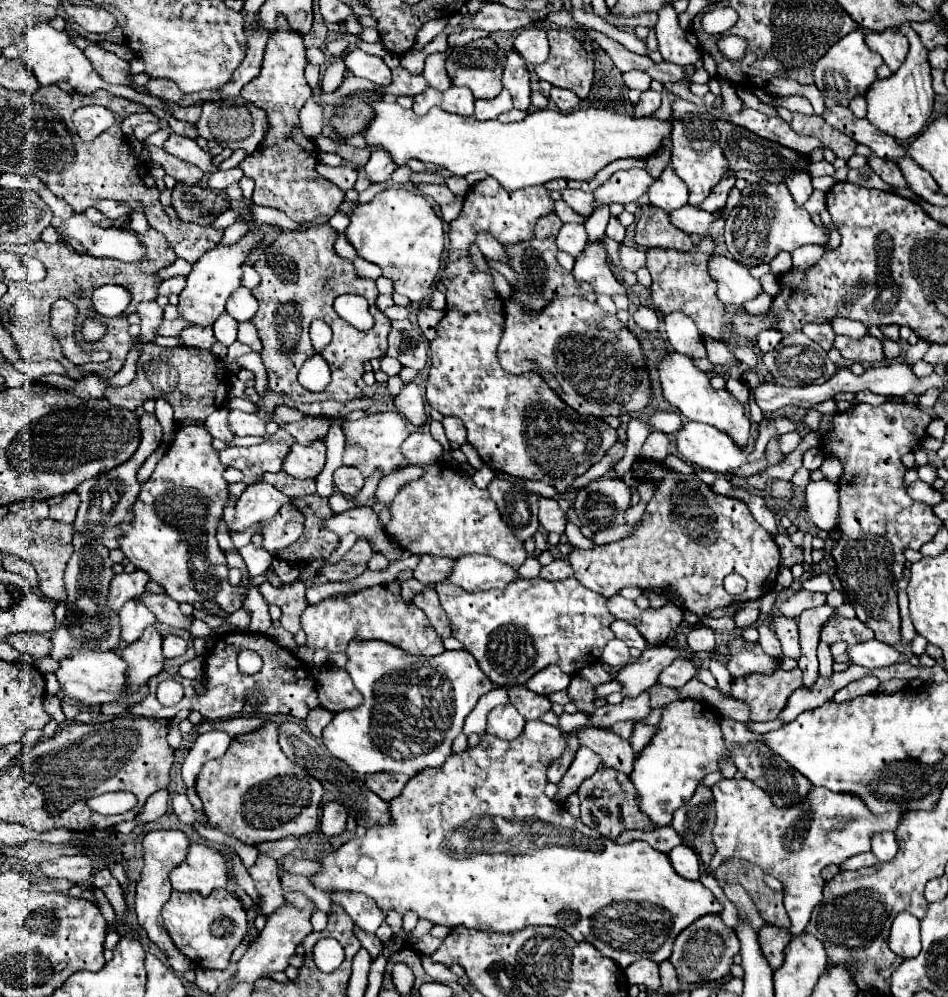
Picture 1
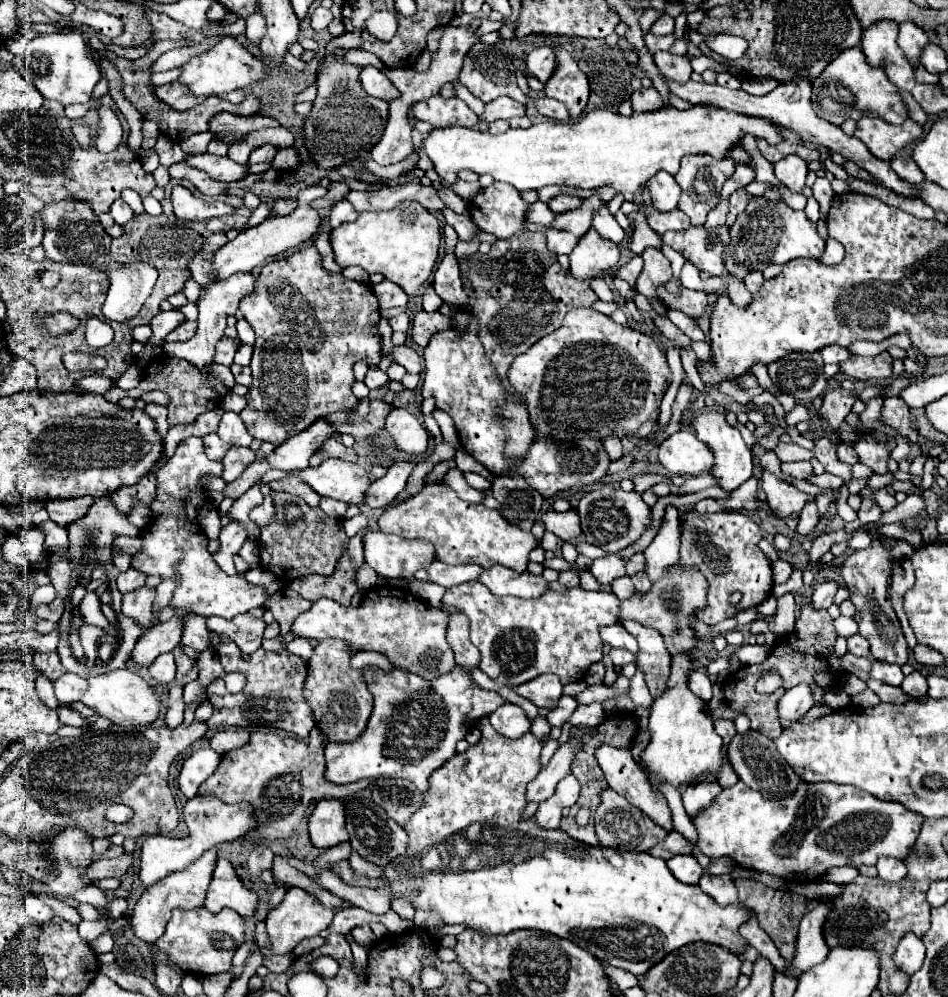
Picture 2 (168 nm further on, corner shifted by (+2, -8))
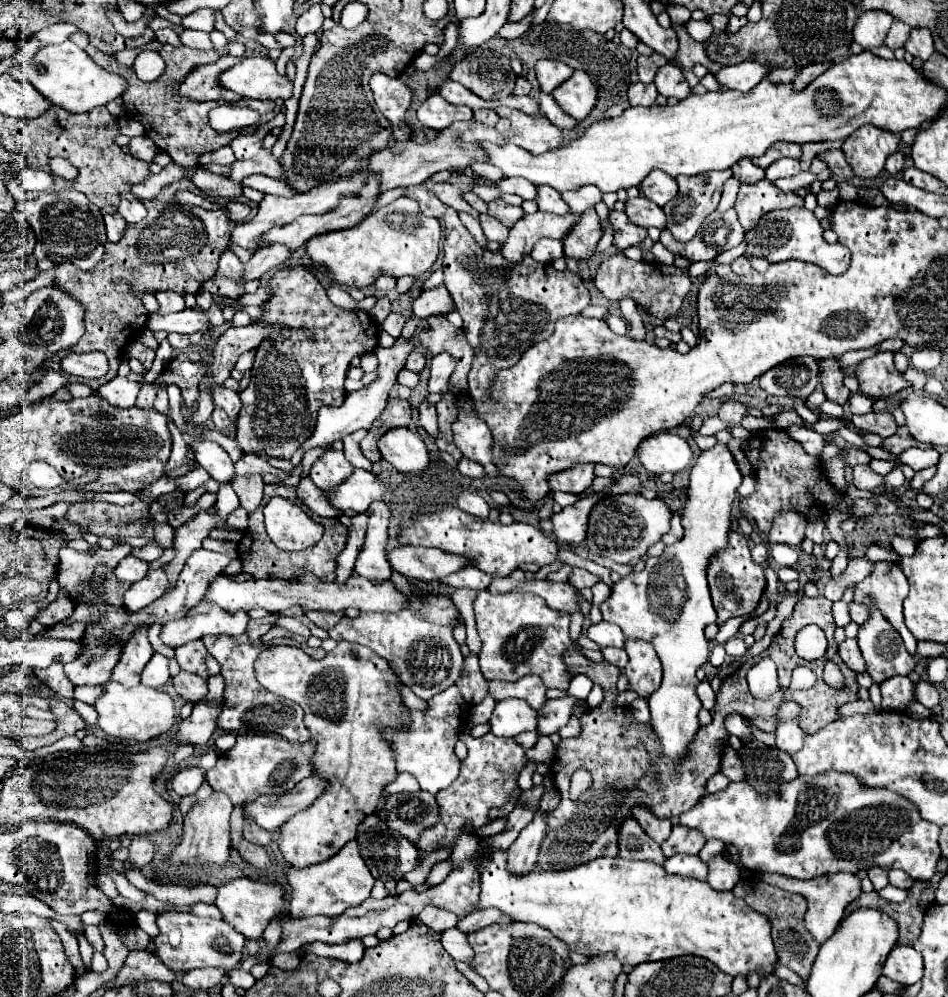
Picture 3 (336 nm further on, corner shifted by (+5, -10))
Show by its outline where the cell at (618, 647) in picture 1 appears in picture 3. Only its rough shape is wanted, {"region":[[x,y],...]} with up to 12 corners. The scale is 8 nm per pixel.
{"region":[[603,647],[605,661],[623,669],[627,665],[625,649]]}

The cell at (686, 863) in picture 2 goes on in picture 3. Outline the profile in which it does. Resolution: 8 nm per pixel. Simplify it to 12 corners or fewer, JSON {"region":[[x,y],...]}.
{"region":[[675,855],[663,867],[671,875],[707,879],[695,855]]}

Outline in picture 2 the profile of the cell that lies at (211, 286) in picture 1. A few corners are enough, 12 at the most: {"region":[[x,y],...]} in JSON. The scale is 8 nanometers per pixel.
{"region":[[309,185],[298,209],[266,219],[214,255],[216,279],[246,273],[318,233],[311,202],[327,188]]}

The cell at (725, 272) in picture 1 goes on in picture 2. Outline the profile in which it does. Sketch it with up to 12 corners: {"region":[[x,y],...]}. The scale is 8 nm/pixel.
{"region":[[730,225],[688,227],[662,241],[710,275],[722,275]]}

